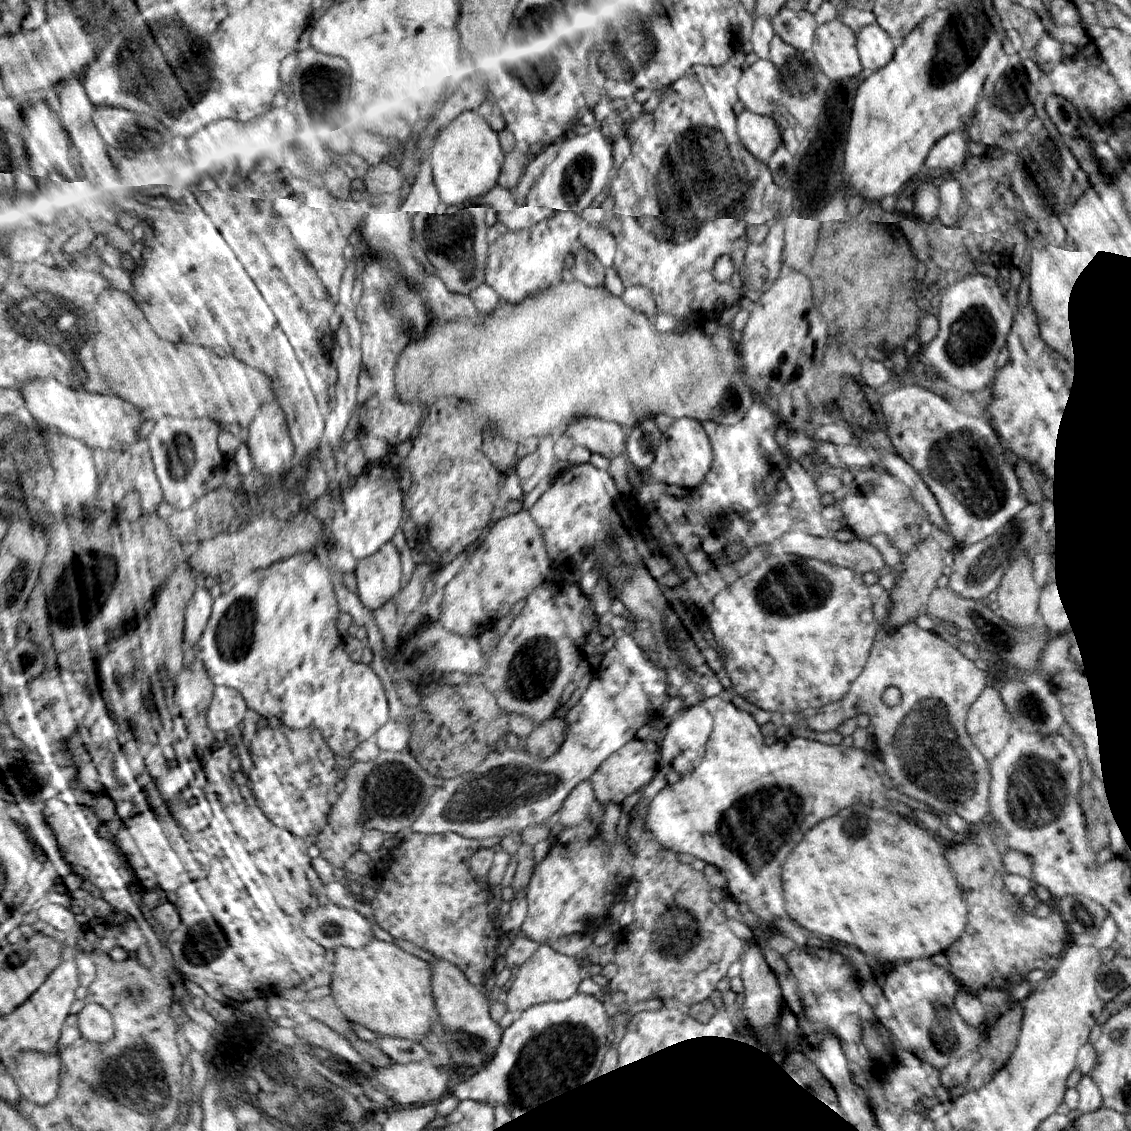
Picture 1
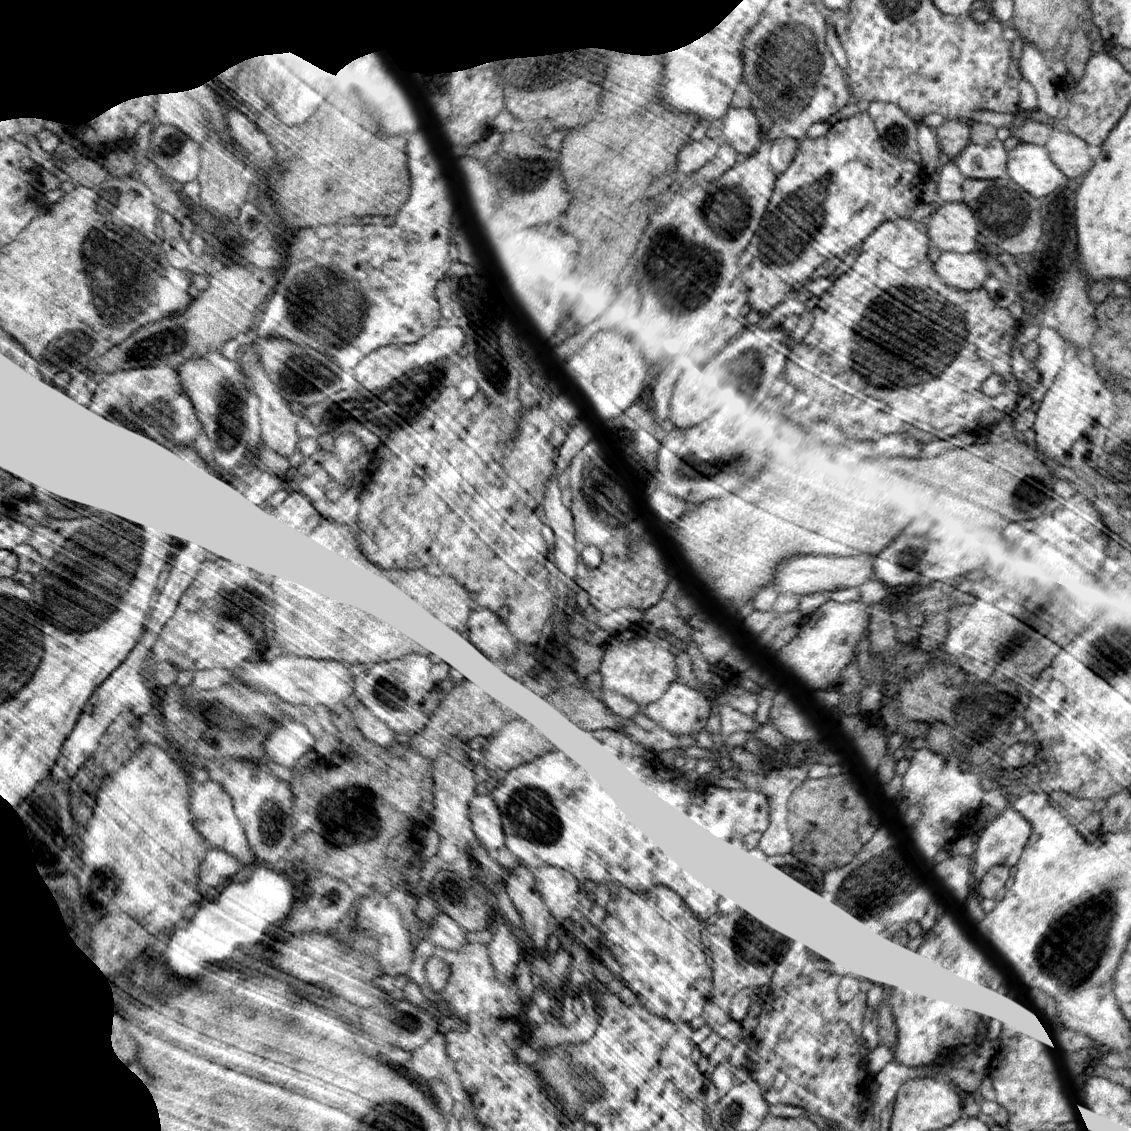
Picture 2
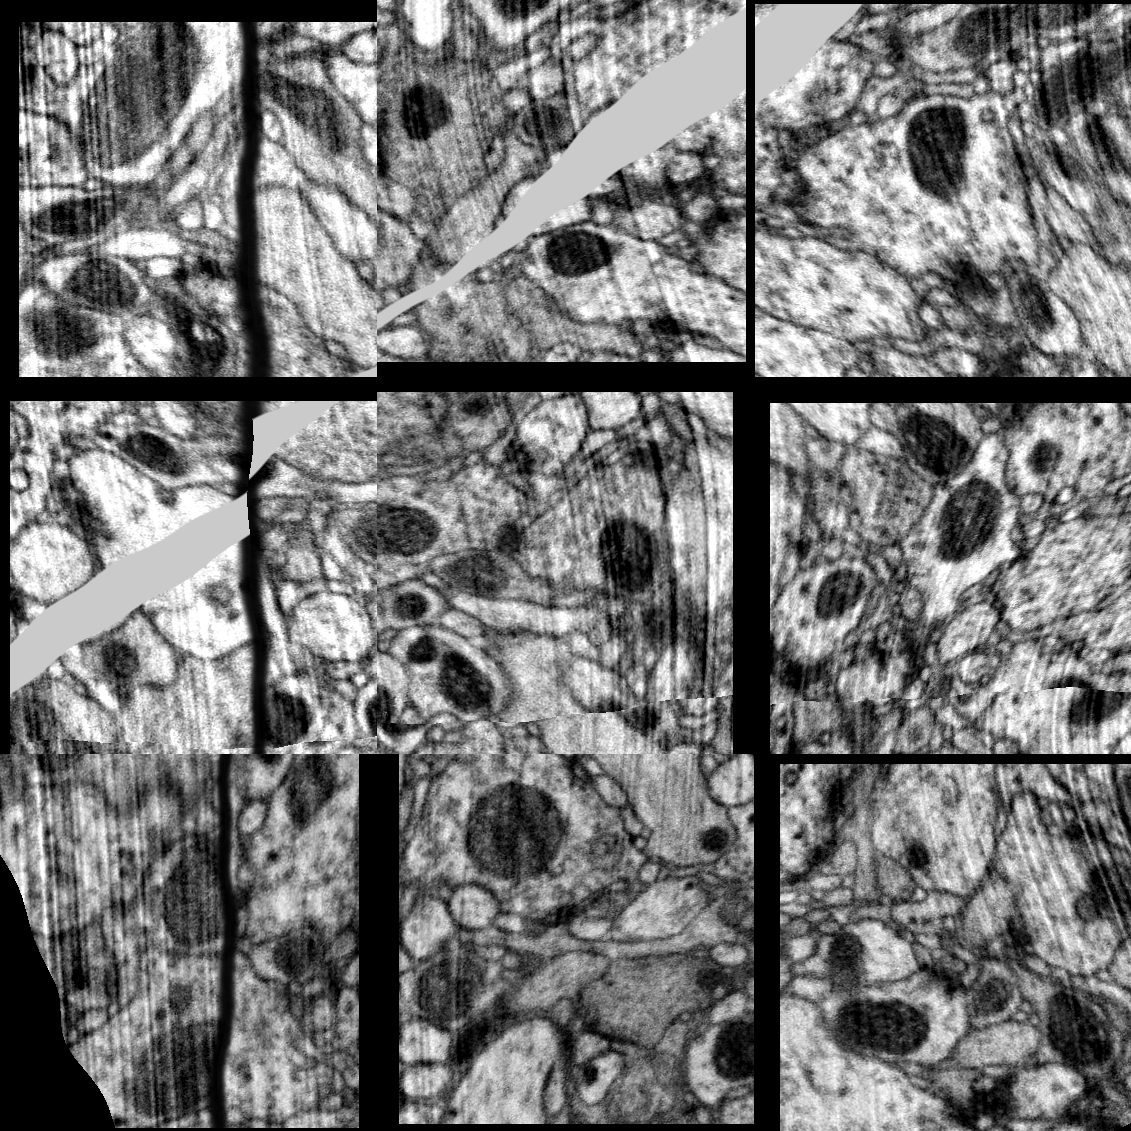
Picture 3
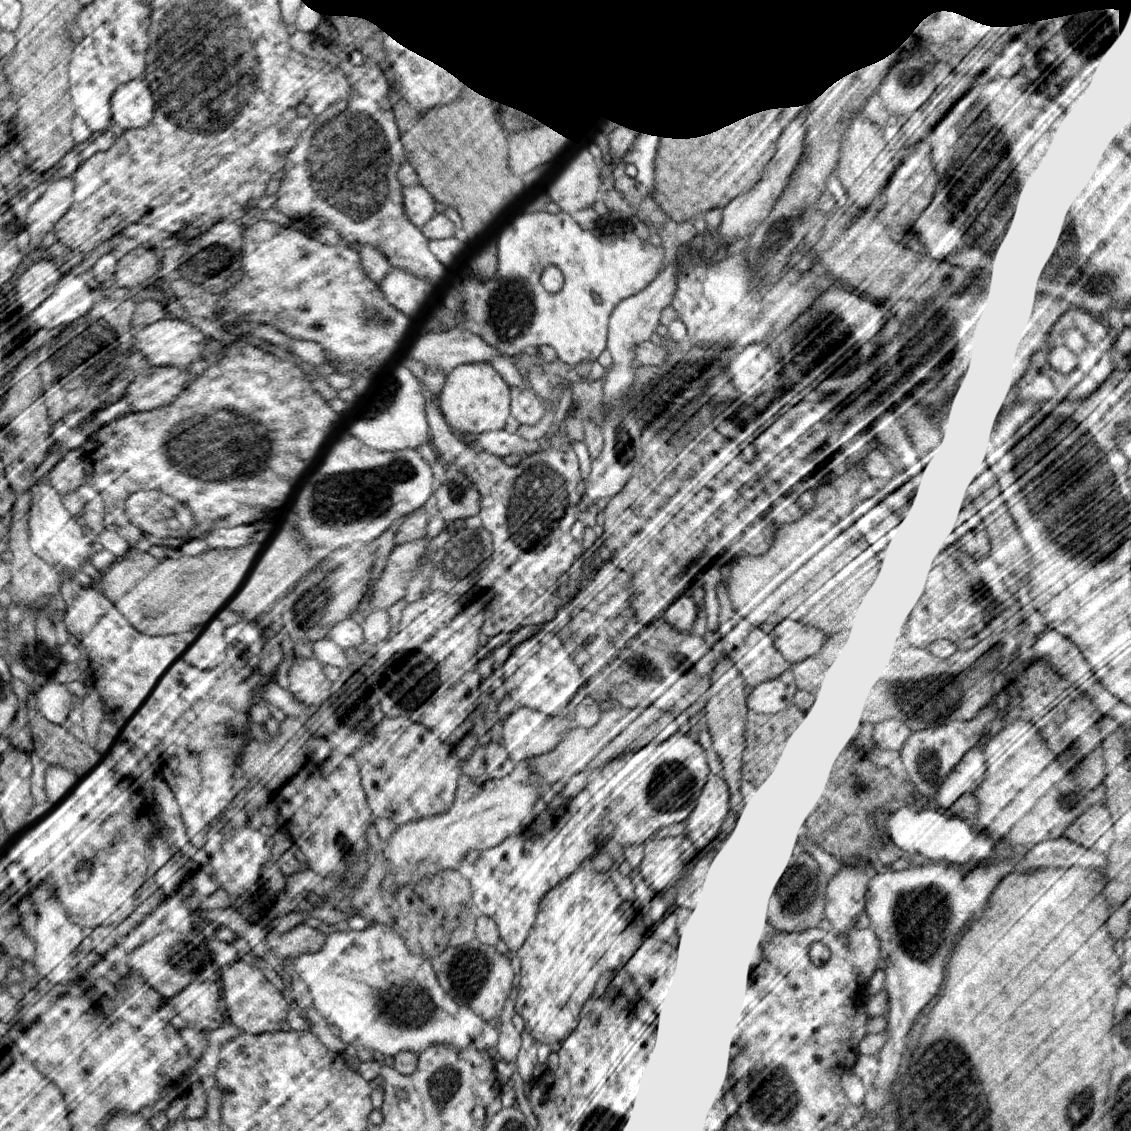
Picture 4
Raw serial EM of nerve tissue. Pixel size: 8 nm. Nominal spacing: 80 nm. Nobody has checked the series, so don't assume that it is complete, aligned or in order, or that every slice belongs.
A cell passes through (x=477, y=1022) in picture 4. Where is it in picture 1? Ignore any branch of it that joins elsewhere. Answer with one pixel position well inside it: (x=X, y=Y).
(x=504, y=794)

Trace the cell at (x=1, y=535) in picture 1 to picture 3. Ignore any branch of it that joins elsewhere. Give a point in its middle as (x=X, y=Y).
(x=370, y=47)

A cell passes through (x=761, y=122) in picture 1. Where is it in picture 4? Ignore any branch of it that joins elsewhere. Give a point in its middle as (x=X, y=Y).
(x=156, y=386)

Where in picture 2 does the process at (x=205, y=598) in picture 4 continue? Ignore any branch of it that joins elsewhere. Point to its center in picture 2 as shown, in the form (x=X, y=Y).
(x=853, y=496)

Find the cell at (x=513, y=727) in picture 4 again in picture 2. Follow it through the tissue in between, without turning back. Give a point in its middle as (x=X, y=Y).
(x=682, y=711)

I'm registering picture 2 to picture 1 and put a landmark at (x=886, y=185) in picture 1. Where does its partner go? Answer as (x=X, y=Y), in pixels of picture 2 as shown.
(x=1123, y=277)

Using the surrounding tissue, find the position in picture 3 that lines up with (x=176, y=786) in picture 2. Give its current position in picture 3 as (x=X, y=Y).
(x=329, y=34)

